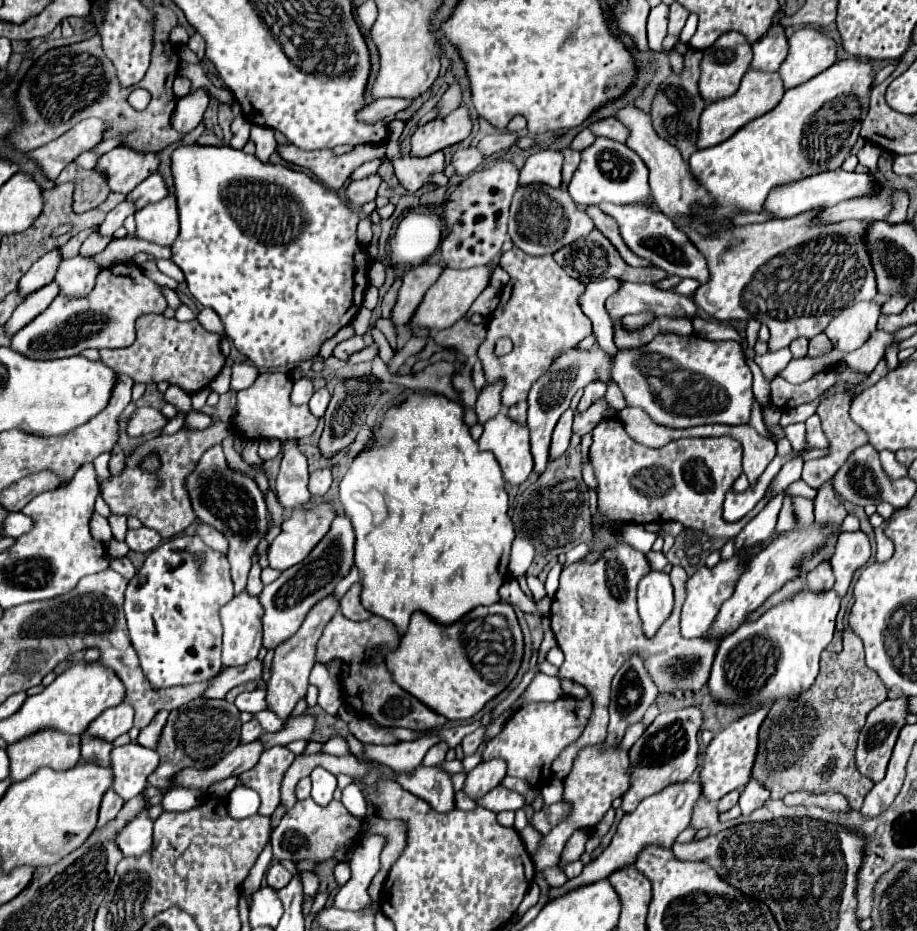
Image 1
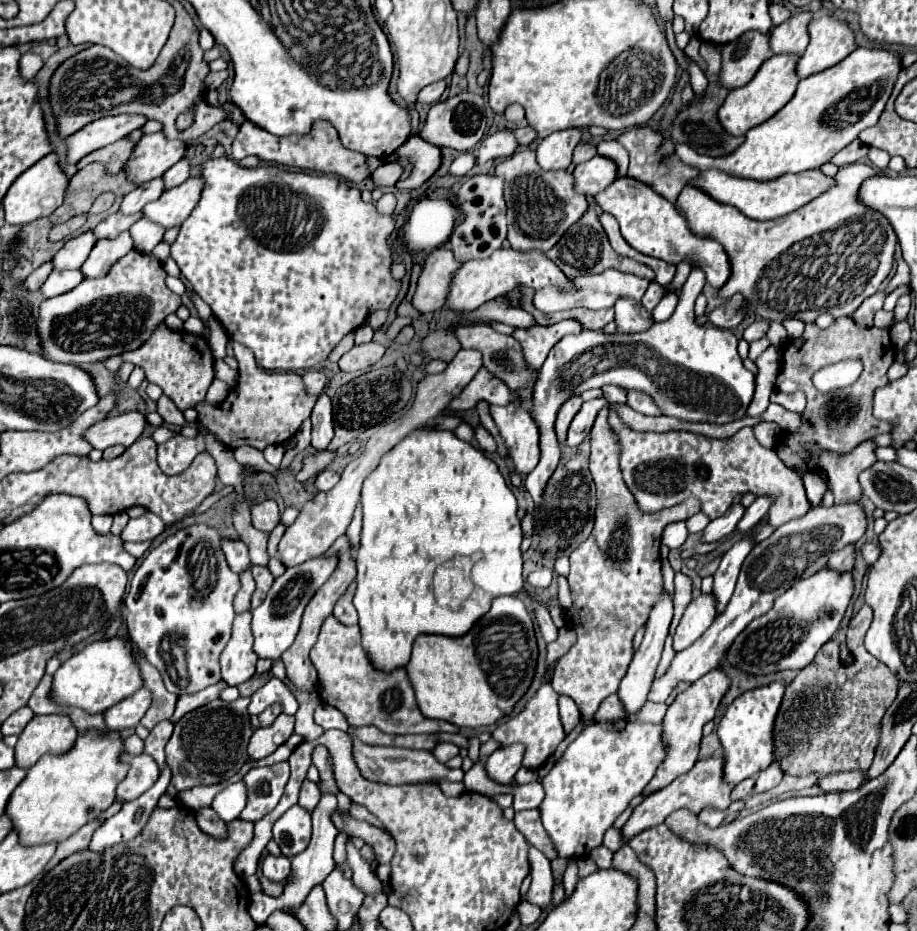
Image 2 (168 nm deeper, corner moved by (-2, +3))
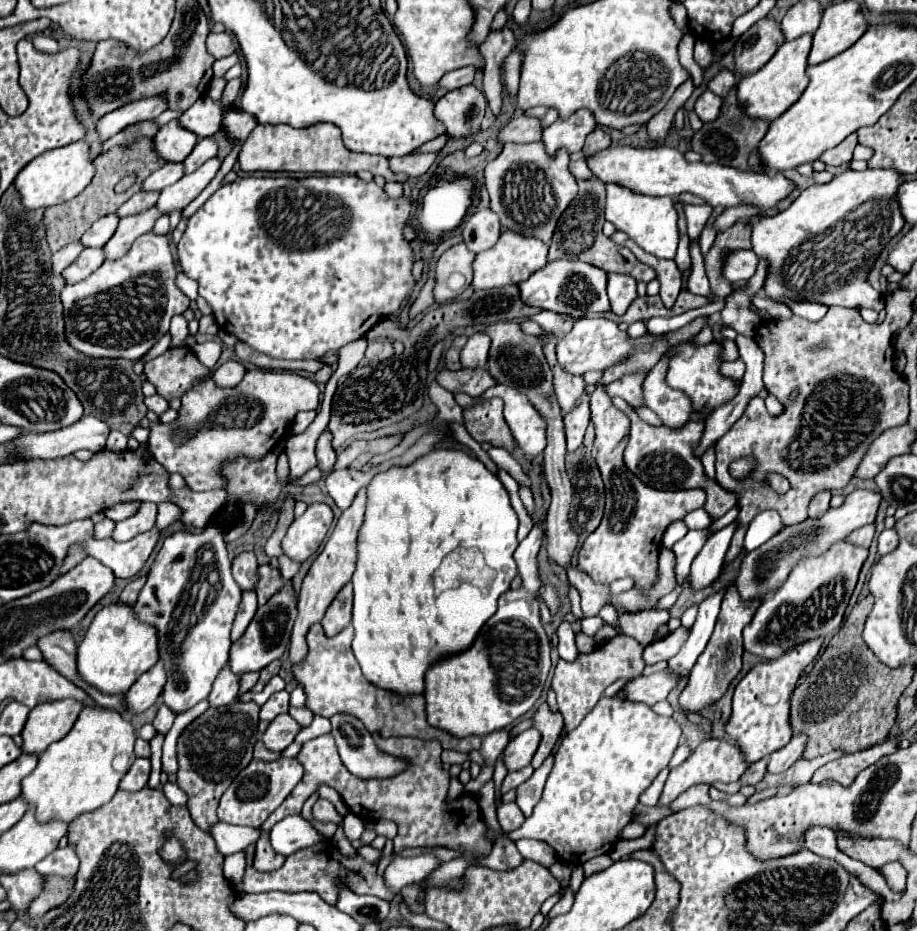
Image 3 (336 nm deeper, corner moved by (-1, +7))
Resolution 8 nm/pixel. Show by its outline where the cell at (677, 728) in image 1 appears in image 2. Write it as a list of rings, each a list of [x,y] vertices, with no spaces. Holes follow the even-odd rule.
[[[712,670],[712,672],[704,674],[702,678],[698,678],[696,682],[692,682],[692,686],[688,690],[684,690],[682,694],[678,694],[678,698],[668,706],[668,712],[662,720],[662,742],[664,742],[666,756],[660,762],[654,778],[644,788],[642,796],[662,790],[674,778],[686,774],[696,764],[698,752],[700,752],[700,740],[702,740],[702,726],[714,718],[716,708],[726,690],[728,690],[728,676],[720,670]]]

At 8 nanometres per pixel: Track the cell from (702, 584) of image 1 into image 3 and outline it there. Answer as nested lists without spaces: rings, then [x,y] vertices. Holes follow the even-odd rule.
[[[683,626],[675,632],[671,632],[667,638],[663,640],[655,640],[651,642],[649,646],[645,646],[645,652],[643,652],[643,660],[645,664],[657,664],[661,660],[669,660],[677,654],[679,646],[683,646],[683,642],[687,640],[687,634],[689,630],[685,630]]]

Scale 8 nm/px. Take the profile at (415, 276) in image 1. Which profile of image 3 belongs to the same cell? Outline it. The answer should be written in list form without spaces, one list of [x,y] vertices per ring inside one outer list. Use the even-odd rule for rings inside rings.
[[[455,244],[441,254],[435,266],[435,300],[447,302],[463,294],[473,280],[473,260],[475,254],[467,250],[467,246]]]

